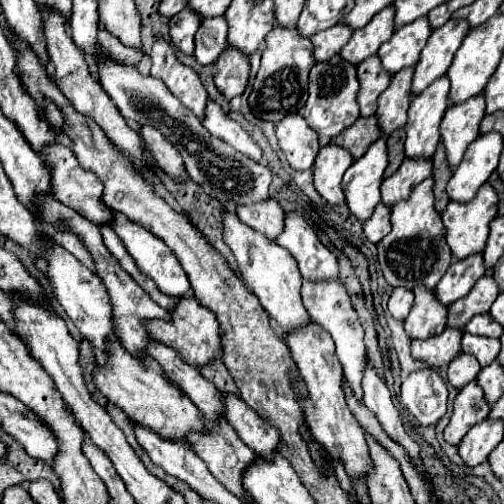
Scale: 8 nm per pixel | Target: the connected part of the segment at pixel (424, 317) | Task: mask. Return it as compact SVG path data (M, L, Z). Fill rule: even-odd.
M424 285L416 287L414 295L416 299L410 315L404 319L406 331L412 335L412 339L428 339L442 333L448 321L448 307L442 305L434 291Z

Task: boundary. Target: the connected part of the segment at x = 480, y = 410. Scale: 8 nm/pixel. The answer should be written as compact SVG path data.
M470 381L454 399L454 413L444 431L448 443L458 445L466 431L474 427L480 419L486 419L490 413L490 405L484 399L484 391L478 387L478 381Z

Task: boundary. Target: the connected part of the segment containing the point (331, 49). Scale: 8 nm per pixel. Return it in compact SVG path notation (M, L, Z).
M338 23L336 27L330 27L328 31L320 31L320 33L312 35L316 61L326 61L328 57L340 53L340 49L350 41L352 33L354 33L352 27Z

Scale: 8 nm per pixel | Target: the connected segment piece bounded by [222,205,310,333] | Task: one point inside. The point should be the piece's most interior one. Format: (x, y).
(270, 272)

